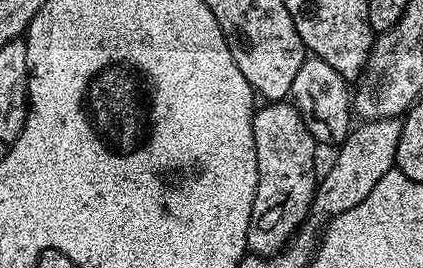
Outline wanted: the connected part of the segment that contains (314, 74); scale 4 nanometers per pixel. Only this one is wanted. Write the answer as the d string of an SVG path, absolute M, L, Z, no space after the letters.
M307 57L303 65L299 65L299 73L295 73L295 81L291 81L289 90L293 106L299 109L299 117L303 117L303 125L307 125L307 133L318 145L325 143L330 149L336 149L349 136L351 124L355 116L351 108L350 84L327 65L327 61L316 57Z

